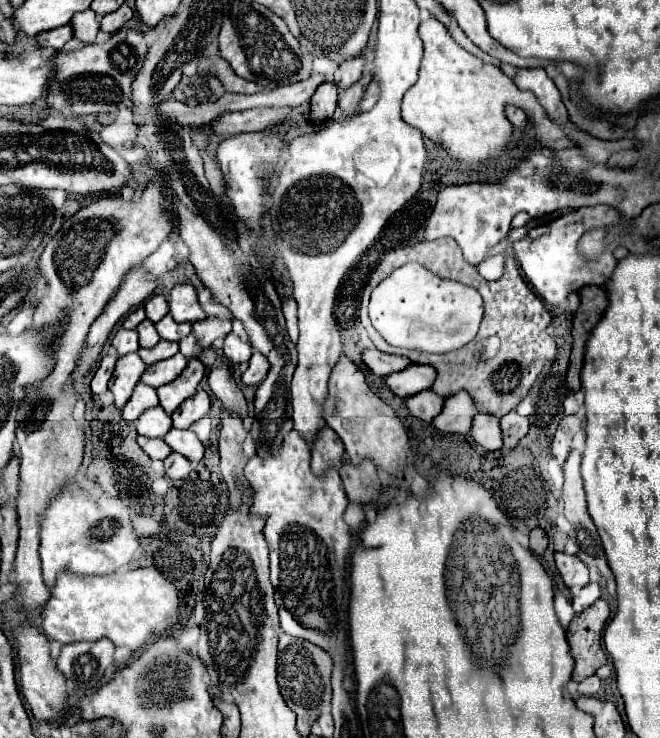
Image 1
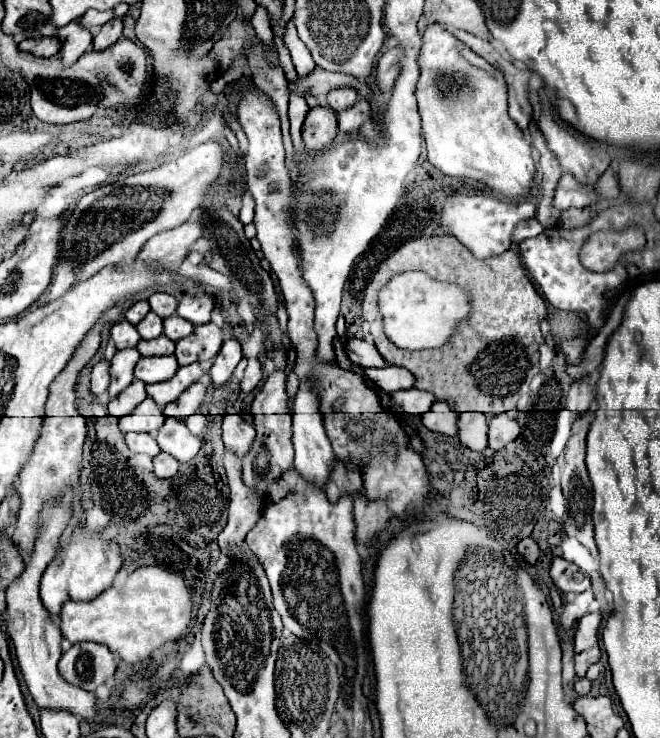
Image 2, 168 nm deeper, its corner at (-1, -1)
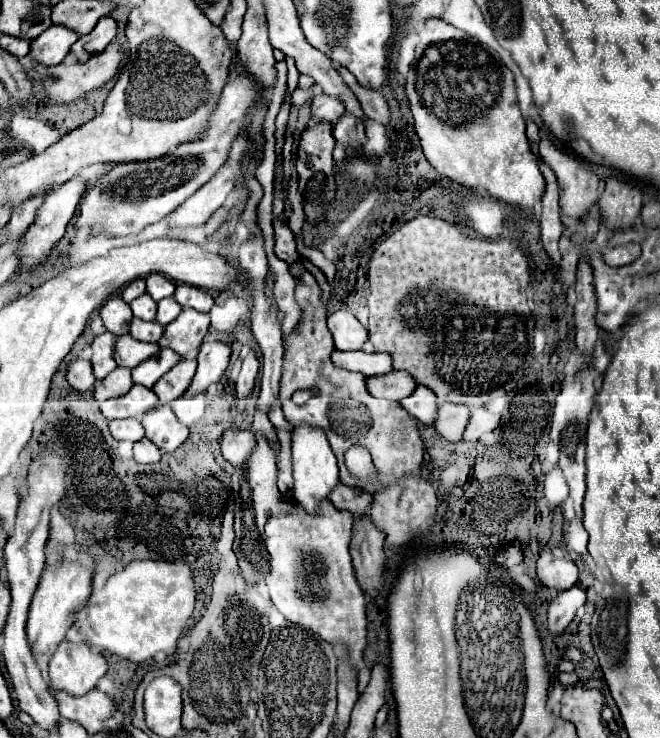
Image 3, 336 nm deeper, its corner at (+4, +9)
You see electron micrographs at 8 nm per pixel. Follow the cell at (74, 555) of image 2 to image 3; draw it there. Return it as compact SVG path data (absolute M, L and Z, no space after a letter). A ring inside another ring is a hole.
M78 561L68 565L56 565L56 569L48 569L48 567L44 569L26 623L26 635L34 657L56 651L56 647L64 641L66 631L72 627L76 611L88 601L90 593L92 593L92 569L80 567Z

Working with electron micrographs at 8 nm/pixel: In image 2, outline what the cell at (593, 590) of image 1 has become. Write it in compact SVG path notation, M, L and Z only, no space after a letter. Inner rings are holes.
M585 591L585 593L579 593L579 595L573 595L569 597L569 601L565 603L563 607L563 613L561 613L561 625L565 629L571 629L591 607L593 603L593 593L591 591Z

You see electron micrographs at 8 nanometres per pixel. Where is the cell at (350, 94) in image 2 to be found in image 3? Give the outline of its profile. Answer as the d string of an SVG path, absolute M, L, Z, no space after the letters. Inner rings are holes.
M318 95L312 99L312 123L330 123L334 125L346 113L344 105L336 97Z

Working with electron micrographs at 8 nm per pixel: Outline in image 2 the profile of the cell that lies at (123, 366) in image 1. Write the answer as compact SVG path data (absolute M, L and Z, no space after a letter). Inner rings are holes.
M125 349L117 351L111 359L111 385L109 385L109 397L115 399L123 389L127 389L133 383L133 369L137 361L141 359L141 353L137 349Z

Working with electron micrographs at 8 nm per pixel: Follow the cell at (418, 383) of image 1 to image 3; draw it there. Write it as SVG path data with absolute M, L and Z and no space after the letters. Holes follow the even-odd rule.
M332 351L332 363L340 369L358 371L366 377L382 375L392 371L392 361L384 353L366 353L366 351Z

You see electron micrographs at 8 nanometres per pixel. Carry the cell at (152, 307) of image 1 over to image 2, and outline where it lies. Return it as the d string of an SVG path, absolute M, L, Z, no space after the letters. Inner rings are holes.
M153 293L149 297L149 305L151 305L153 313L157 313L161 319L165 319L165 317L171 317L175 313L177 299L173 295L167 295L167 293Z

